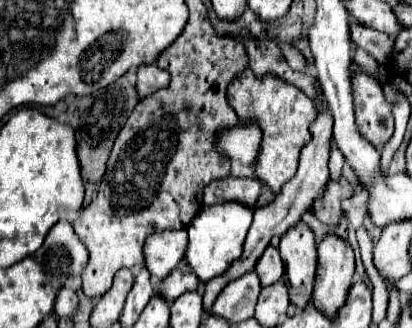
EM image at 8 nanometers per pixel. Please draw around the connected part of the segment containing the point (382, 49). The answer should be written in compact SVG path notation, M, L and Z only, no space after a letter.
M351 21L351 39L353 39L355 47L361 47L367 53L371 53L377 59L377 63L381 63L381 65L387 63L387 59L391 55L391 47L395 43L395 35L371 31L369 27L363 27L355 21Z

